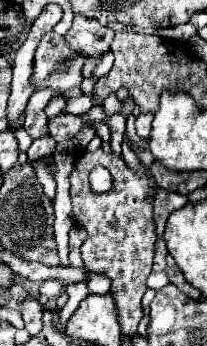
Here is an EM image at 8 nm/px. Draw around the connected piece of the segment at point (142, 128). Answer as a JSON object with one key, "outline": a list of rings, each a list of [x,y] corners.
{"outline":[[[142,113],[136,117],[136,133],[142,137],[142,139],[148,139],[150,135],[150,123],[152,123],[152,113]]]}

